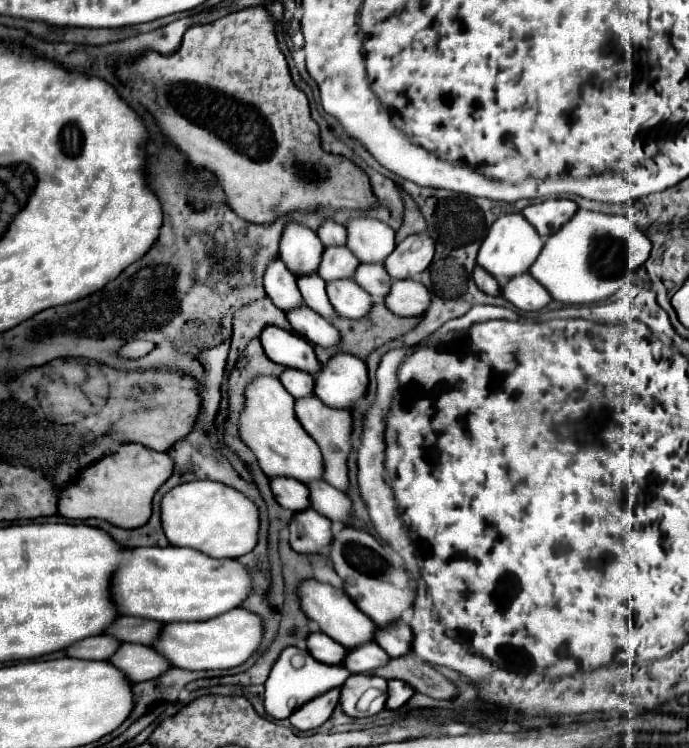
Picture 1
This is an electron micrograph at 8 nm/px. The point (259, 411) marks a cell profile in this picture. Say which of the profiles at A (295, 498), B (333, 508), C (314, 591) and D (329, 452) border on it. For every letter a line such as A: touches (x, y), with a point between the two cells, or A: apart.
A: touches (288, 477)
B: touches (314, 481)
C: apart
D: touches (309, 437)

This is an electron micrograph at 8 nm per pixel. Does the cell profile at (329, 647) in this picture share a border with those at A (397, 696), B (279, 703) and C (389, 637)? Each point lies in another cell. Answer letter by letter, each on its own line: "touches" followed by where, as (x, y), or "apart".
A: apart
B: touches (320, 661)
C: apart

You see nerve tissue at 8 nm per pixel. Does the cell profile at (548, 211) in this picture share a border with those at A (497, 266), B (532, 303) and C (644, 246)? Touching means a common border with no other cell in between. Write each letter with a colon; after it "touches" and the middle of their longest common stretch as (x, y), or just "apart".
A: touches (532, 225)
B: apart
C: touches (561, 226)

